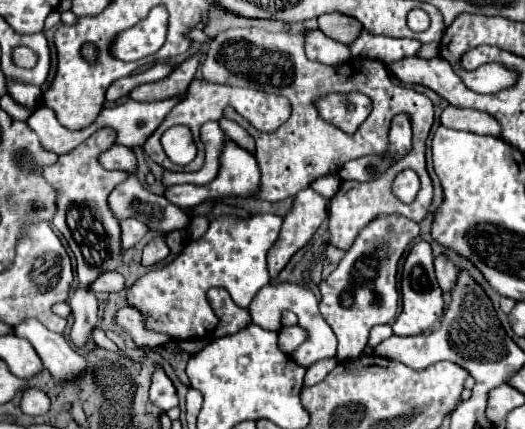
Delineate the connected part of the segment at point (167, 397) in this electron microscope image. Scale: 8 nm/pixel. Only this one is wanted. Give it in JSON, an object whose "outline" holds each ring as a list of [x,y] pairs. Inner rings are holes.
{"outline":[[[156,367],[154,375],[152,375],[150,401],[154,405],[158,405],[162,411],[168,411],[168,409],[172,409],[172,407],[178,405],[178,393],[176,393],[172,381],[168,379],[168,375],[164,373],[162,367]]]}

